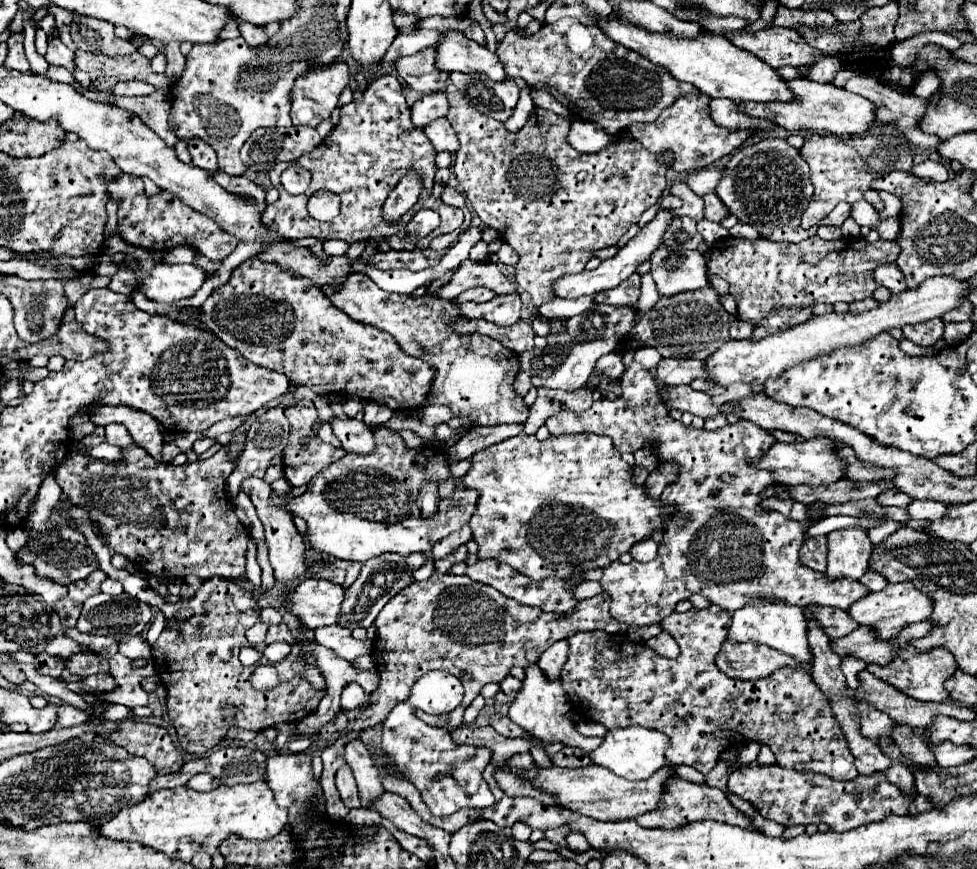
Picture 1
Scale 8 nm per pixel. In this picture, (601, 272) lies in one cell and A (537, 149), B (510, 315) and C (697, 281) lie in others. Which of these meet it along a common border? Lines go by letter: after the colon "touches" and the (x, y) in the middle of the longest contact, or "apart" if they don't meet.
A: touches (562, 277)
B: apart
C: touches (655, 250)

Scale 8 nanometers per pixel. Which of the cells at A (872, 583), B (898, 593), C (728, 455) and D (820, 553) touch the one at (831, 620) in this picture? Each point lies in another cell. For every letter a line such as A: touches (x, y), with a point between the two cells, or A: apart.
A: apart
B: touches (853, 618)
C: touches (828, 605)
D: apart

